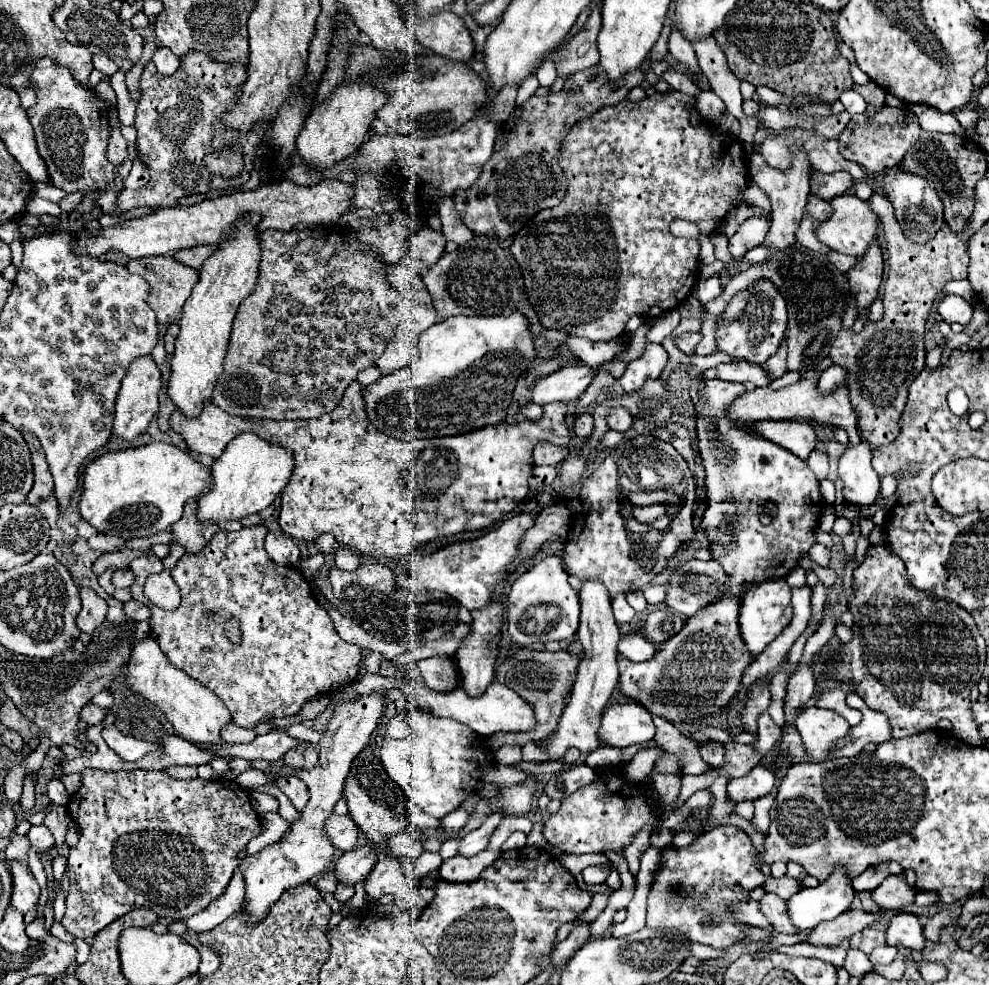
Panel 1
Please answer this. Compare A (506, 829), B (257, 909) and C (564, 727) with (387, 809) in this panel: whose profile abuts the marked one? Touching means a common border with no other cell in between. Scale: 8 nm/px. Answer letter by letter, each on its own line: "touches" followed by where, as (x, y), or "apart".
A: apart
B: touches (350, 770)
C: apart

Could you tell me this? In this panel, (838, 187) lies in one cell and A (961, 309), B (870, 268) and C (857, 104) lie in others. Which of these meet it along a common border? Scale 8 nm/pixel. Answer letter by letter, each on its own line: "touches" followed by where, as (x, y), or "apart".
A: apart
B: apart
C: apart

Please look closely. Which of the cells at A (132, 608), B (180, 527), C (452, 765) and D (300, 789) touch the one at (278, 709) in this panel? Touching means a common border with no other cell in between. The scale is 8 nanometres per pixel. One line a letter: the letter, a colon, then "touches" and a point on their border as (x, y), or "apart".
A: touches (145, 605)
B: touches (203, 546)
C: apart
D: apart

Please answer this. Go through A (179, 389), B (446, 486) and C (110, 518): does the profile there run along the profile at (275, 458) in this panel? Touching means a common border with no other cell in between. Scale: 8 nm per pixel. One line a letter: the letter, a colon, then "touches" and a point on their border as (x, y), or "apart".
A: apart
B: touches (268, 442)
C: touches (211, 486)

